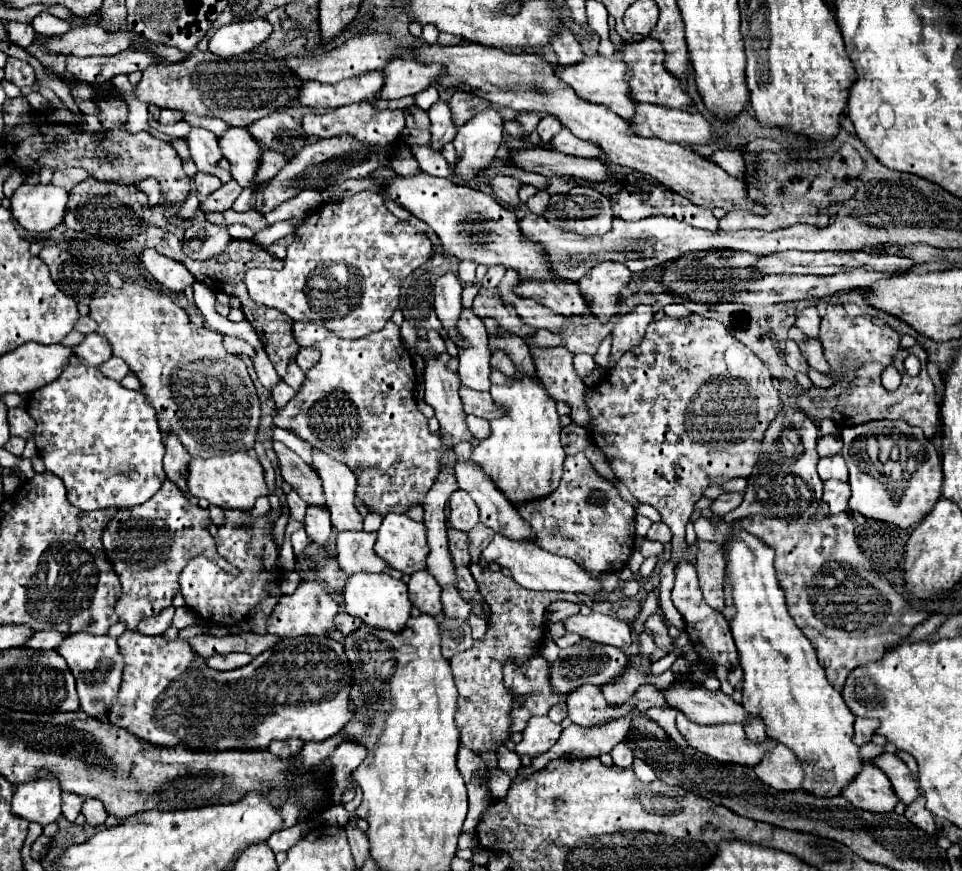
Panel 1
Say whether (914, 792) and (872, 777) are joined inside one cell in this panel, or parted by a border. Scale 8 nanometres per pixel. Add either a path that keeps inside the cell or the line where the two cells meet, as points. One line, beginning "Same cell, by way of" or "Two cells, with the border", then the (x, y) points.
Two cells, with the border (870, 761), (888, 776), (896, 796), (901, 801)

